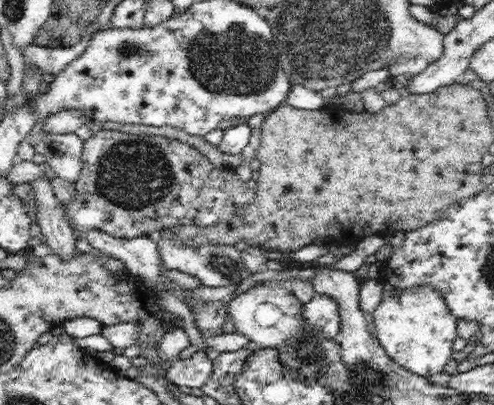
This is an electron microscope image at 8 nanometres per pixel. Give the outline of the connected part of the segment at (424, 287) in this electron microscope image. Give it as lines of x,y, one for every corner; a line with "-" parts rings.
420,283
404,287
378,303
371,317
376,323
380,344
400,366
422,376
444,370
457,336
458,315
452,313
436,286

